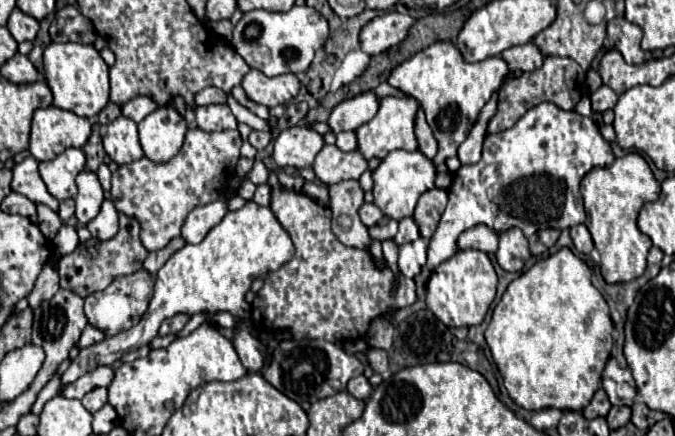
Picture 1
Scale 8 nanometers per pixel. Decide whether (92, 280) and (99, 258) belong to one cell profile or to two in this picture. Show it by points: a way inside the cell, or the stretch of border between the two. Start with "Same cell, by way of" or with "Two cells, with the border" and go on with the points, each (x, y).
Same cell, by way of (94, 267)

